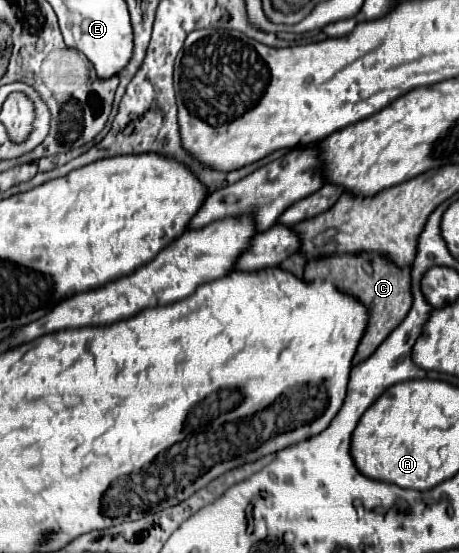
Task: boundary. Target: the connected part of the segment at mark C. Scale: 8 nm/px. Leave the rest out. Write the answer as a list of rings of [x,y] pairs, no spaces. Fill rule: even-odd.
[[[359,253],[359,255],[337,255],[337,257],[323,257],[323,259],[313,259],[305,265],[305,281],[327,281],[333,283],[341,293],[351,295],[357,301],[363,301],[369,313],[369,325],[359,341],[357,353],[353,357],[353,365],[369,359],[375,349],[387,339],[387,335],[407,317],[411,309],[411,275],[409,267],[399,269],[385,257],[377,253]]]

